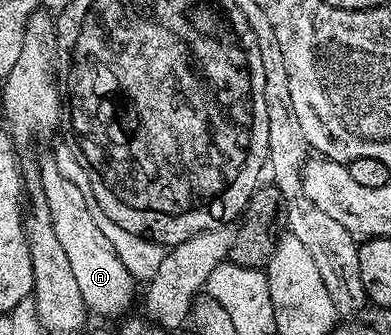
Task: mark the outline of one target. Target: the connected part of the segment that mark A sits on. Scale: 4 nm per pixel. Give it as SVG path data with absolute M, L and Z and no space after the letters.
M54 157L41 159L37 173L45 192L45 204L49 204L49 216L53 216L53 232L57 232L57 240L69 259L73 276L77 280L77 289L81 291L81 300L85 300L92 315L100 314L103 318L115 318L123 313L126 315L126 310L135 298L137 280L125 268L125 264L121 264L107 234L97 228L93 212L89 212L85 196L81 196L81 188L77 188L68 178L61 176L61 172L57 172Z

